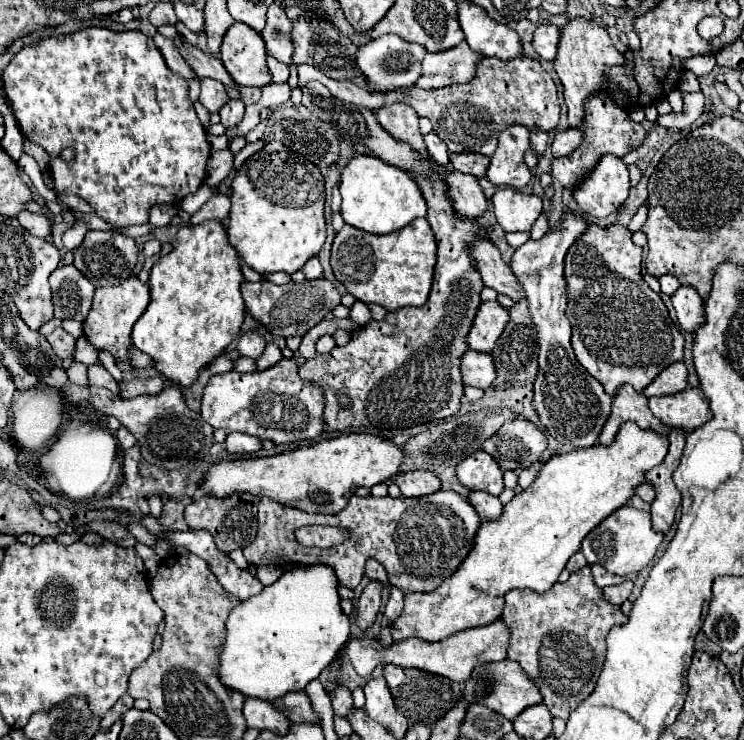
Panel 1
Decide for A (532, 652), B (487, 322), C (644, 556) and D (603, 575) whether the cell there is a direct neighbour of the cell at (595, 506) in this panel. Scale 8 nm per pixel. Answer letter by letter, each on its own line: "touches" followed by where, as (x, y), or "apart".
A: touches (524, 589)
B: apart
C: touches (600, 522)
D: apart

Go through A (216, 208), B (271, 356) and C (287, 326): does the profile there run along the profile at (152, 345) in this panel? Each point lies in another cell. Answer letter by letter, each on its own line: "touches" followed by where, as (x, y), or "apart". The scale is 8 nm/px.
A: touches (207, 221)
B: apart
C: touches (241, 295)

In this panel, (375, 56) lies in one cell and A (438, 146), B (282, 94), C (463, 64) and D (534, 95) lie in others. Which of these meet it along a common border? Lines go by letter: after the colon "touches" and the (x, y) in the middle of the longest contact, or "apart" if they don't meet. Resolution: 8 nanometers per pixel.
A: apart
B: apart
C: touches (421, 69)
D: touches (391, 90)

